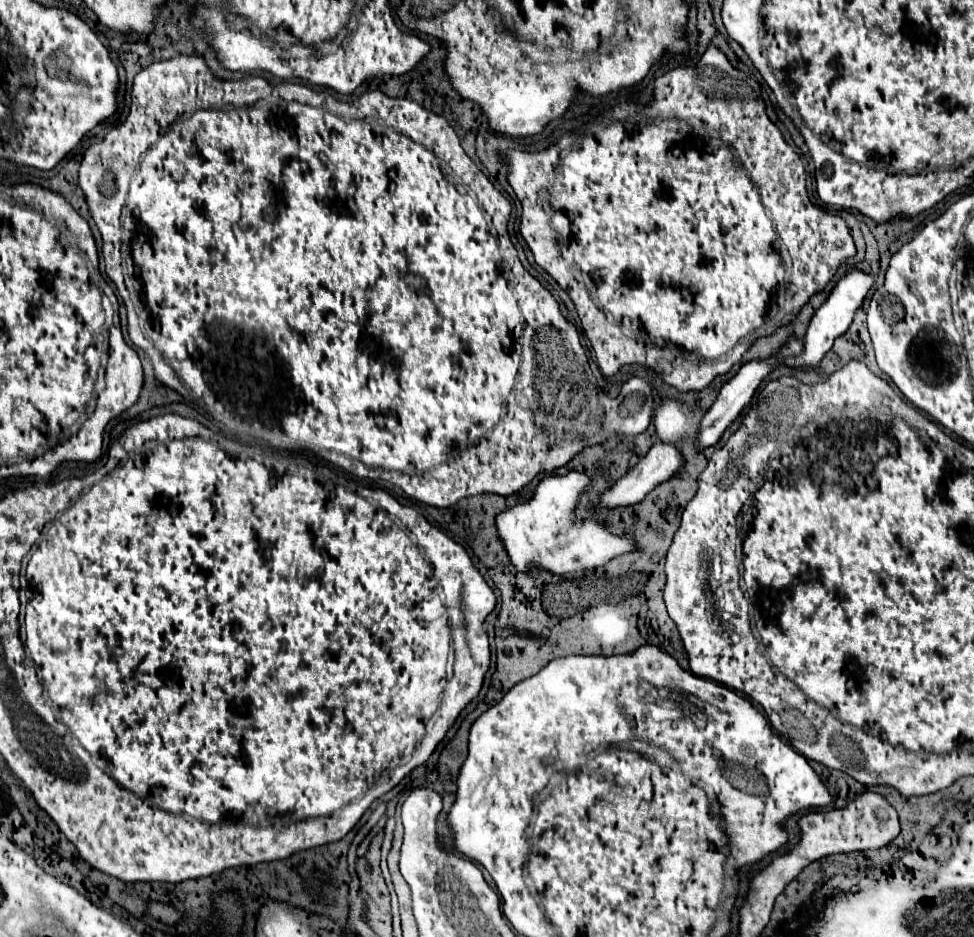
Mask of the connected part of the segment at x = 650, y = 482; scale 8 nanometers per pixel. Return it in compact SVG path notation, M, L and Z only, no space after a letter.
M656 442L632 470L628 470L612 488L602 492L600 508L612 510L642 502L654 486L672 478L682 462L684 456L674 446Z

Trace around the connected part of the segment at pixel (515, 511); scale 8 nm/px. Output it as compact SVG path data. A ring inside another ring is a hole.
M572 470L562 478L544 478L530 502L516 504L514 508L496 516L500 538L508 550L512 564L518 570L526 572L528 564L538 564L556 574L590 570L604 566L618 554L636 550L636 542L632 538L612 536L606 528L602 528L598 520L586 518L584 522L576 522L576 500L586 488L590 488L590 478L580 474L578 470Z

